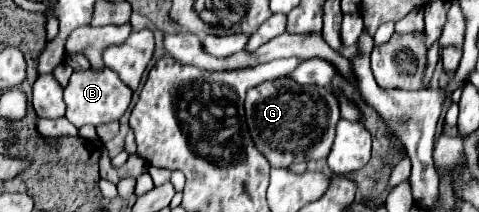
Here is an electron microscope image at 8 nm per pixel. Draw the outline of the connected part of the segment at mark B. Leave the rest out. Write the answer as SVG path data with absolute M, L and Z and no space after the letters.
M104 69L100 73L94 71L74 71L70 77L70 83L64 87L64 101L66 101L66 117L76 125L82 127L86 123L90 125L102 125L110 121L118 121L124 111L128 109L132 99L132 89L122 83L122 79L110 71Z

